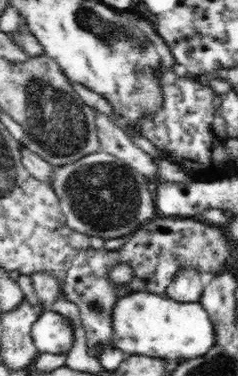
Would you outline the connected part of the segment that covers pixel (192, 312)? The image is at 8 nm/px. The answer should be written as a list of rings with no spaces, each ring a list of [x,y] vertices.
[[[144,290],[124,293],[114,301],[111,344],[126,355],[146,355],[166,360],[185,360],[205,355],[215,345],[215,330],[200,302],[177,301],[165,294]]]

